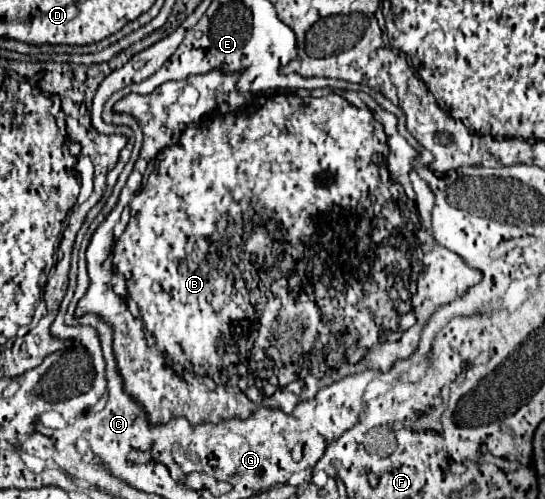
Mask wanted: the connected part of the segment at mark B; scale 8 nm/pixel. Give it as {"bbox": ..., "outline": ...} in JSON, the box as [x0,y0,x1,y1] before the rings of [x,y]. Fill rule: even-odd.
{"bbox":[76,69,482,426],"outline":[[[215,69],[212,70],[204,75],[194,75],[189,76],[186,80],[180,80],[180,82],[166,82],[166,84],[162,84],[158,90],[154,90],[154,94],[148,94],[148,96],[142,96],[142,94],[128,94],[126,98],[122,98],[120,102],[116,102],[114,104],[114,112],[120,112],[120,114],[130,114],[130,116],[134,116],[136,120],[138,120],[138,124],[140,124],[140,128],[142,128],[142,132],[144,132],[144,144],[142,144],[142,150],[140,150],[140,158],[136,160],[136,164],[134,164],[134,170],[132,170],[132,174],[130,174],[130,178],[128,178],[128,182],[126,182],[126,186],[122,188],[122,194],[120,194],[120,200],[116,202],[116,208],[112,208],[112,212],[106,216],[106,220],[94,230],[94,234],[92,234],[92,238],[90,238],[90,244],[88,244],[88,250],[86,250],[86,260],[88,260],[88,276],[90,276],[90,286],[88,286],[88,290],[86,290],[86,294],[80,298],[80,302],[78,302],[78,308],[76,308],[76,318],[80,318],[80,316],[84,316],[84,314],[96,314],[96,316],[100,316],[100,318],[104,318],[110,326],[112,326],[112,330],[114,330],[114,340],[112,340],[112,348],[114,348],[114,356],[116,356],[116,366],[118,366],[118,372],[120,372],[120,376],[122,376],[122,380],[124,380],[124,390],[126,390],[126,394],[130,396],[130,398],[134,398],[136,400],[136,404],[140,404],[142,406],[142,410],[146,412],[146,416],[148,416],[148,422],[150,422],[150,426],[154,426],[156,422],[158,424],[166,424],[166,422],[170,422],[172,418],[178,418],[178,416],[182,416],[182,418],[186,418],[192,426],[198,426],[198,424],[218,424],[218,422],[224,422],[224,420],[232,420],[232,418],[240,418],[240,420],[246,420],[246,418],[250,418],[256,410],[258,410],[258,404],[254,404],[254,402],[250,402],[242,392],[246,392],[248,390],[248,384],[252,384],[254,380],[262,380],[262,378],[266,378],[266,376],[262,376],[262,372],[270,372],[270,376],[268,376],[268,380],[272,378],[272,376],[276,376],[276,380],[278,380],[278,384],[280,386],[286,386],[286,384],[290,384],[290,386],[286,386],[286,388],[278,388],[276,390],[276,394],[274,396],[270,396],[270,398],[266,398],[264,402],[262,402],[262,406],[266,406],[266,408],[278,408],[278,410],[282,410],[282,412],[286,412],[286,414],[290,414],[296,406],[298,406],[298,402],[300,402],[300,390],[302,390],[302,382],[294,382],[294,380],[304,380],[306,376],[316,376],[316,378],[322,378],[324,374],[326,374],[326,356],[322,354],[322,350],[318,350],[318,348],[334,348],[336,352],[340,352],[340,348],[342,350],[346,350],[346,352],[354,352],[358,346],[364,346],[364,348],[372,348],[374,344],[378,344],[378,338],[380,338],[380,332],[384,334],[386,330],[398,330],[400,328],[400,318],[404,316],[404,314],[408,314],[410,310],[412,310],[412,304],[414,304],[414,312],[416,312],[416,318],[418,318],[418,322],[412,326],[412,328],[408,328],[406,330],[406,334],[402,336],[402,340],[398,340],[398,342],[386,342],[386,344],[380,344],[380,346],[376,346],[376,348],[372,348],[370,352],[368,352],[368,356],[362,360],[362,362],[374,362],[374,364],[368,364],[368,368],[376,368],[376,370],[380,370],[380,372],[386,372],[386,370],[390,370],[392,368],[392,364],[396,362],[396,360],[402,360],[402,358],[408,358],[416,348],[414,346],[418,346],[418,342],[420,342],[420,334],[422,334],[422,328],[426,326],[426,322],[430,320],[430,316],[440,308],[440,306],[444,306],[444,304],[448,304],[448,302],[452,302],[452,300],[456,300],[456,298],[460,298],[460,296],[464,296],[466,292],[468,292],[468,288],[472,288],[472,286],[476,286],[480,280],[482,280],[482,272],[480,270],[476,270],[476,268],[472,268],[472,266],[468,266],[466,262],[464,262],[464,258],[460,258],[456,252],[452,252],[452,250],[448,250],[448,248],[444,248],[444,246],[440,246],[440,244],[436,244],[436,240],[434,240],[434,236],[432,236],[432,228],[424,228],[422,224],[430,224],[430,214],[432,214],[432,208],[434,208],[434,192],[430,190],[430,186],[414,172],[414,160],[418,158],[418,154],[416,154],[416,150],[398,134],[398,130],[396,130],[396,124],[398,124],[398,120],[396,120],[396,116],[394,114],[390,114],[390,112],[386,112],[386,110],[382,110],[380,106],[378,106],[378,102],[374,102],[374,98],[370,98],[368,94],[364,94],[364,92],[358,92],[358,96],[362,98],[362,102],[366,102],[366,106],[370,108],[370,110],[374,110],[374,114],[368,110],[368,108],[356,108],[356,106],[352,106],[346,98],[342,98],[340,94],[328,94],[328,96],[322,96],[322,98],[312,98],[312,96],[306,96],[306,98],[302,98],[302,96],[296,96],[296,94],[272,94],[272,96],[256,96],[256,98],[252,98],[250,102],[246,102],[244,106],[240,106],[240,108],[236,108],[236,110],[232,110],[232,112],[226,112],[226,114],[212,114],[212,112],[216,112],[218,108],[220,108],[220,102],[218,100],[214,100],[214,98],[218,98],[218,90],[214,90],[214,84],[212,82],[208,82],[206,84],[206,79],[211,78],[218,78],[221,81],[218,90],[223,91],[225,94],[230,95],[237,94],[237,90],[235,88],[237,81],[240,78],[240,73],[235,72],[233,74],[225,74],[222,70]],[[150,160],[154,160],[154,168],[152,168],[152,172],[148,174],[148,178],[146,178],[146,182],[142,184],[142,172],[146,170],[146,164],[150,162]],[[398,182],[410,182],[412,184],[412,188],[414,188],[414,192],[416,192],[416,204],[418,204],[418,212],[420,212],[420,216],[416,216],[416,212],[412,212],[410,208],[404,208],[404,188],[398,184]],[[128,202],[130,202],[130,220],[128,220],[128,226],[126,226],[126,230],[122,232],[122,236],[116,240],[116,244],[114,244],[114,234],[112,234],[112,228],[114,228],[114,224],[120,220],[120,212],[124,210],[124,206],[128,206]],[[374,208],[380,208],[380,214],[376,216],[376,210]],[[110,252],[112,252],[112,266],[114,266],[114,272],[118,272],[118,274],[122,274],[124,278],[126,278],[126,296],[130,298],[130,300],[134,300],[136,304],[138,304],[138,310],[140,310],[140,320],[144,322],[144,328],[146,328],[146,332],[150,332],[154,338],[156,338],[156,348],[166,356],[166,360],[170,362],[170,364],[178,364],[178,366],[186,366],[188,370],[192,370],[192,372],[200,372],[200,374],[206,374],[206,376],[210,376],[218,386],[224,386],[224,384],[228,384],[228,386],[236,386],[236,388],[240,388],[242,392],[230,392],[230,390],[226,390],[226,388],[216,388],[214,392],[212,390],[208,390],[208,388],[202,388],[202,386],[198,386],[198,380],[192,376],[192,386],[188,386],[188,382],[184,380],[184,374],[176,374],[174,370],[168,370],[166,366],[168,366],[168,362],[162,358],[162,354],[158,354],[158,350],[156,348],[146,348],[146,338],[144,338],[144,330],[142,330],[142,322],[138,322],[138,318],[134,318],[128,310],[126,310],[126,304],[124,304],[124,300],[120,298],[120,296],[116,296],[114,292],[112,292],[112,288],[110,288],[110,276],[112,274],[106,274],[104,270],[102,270],[102,264],[108,260],[108,256],[110,256]],[[324,306],[332,306],[332,314],[330,316],[326,316],[326,312],[324,312]]]}

